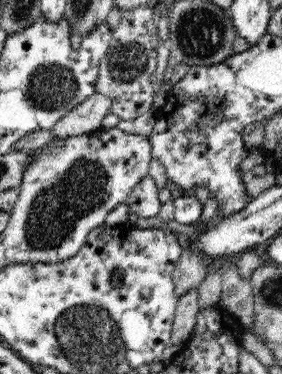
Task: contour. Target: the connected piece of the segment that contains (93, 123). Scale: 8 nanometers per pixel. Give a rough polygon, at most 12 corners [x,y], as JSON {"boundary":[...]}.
{"boundary":[[96,92],[51,131],[63,138],[96,131],[111,113],[108,96]]}

